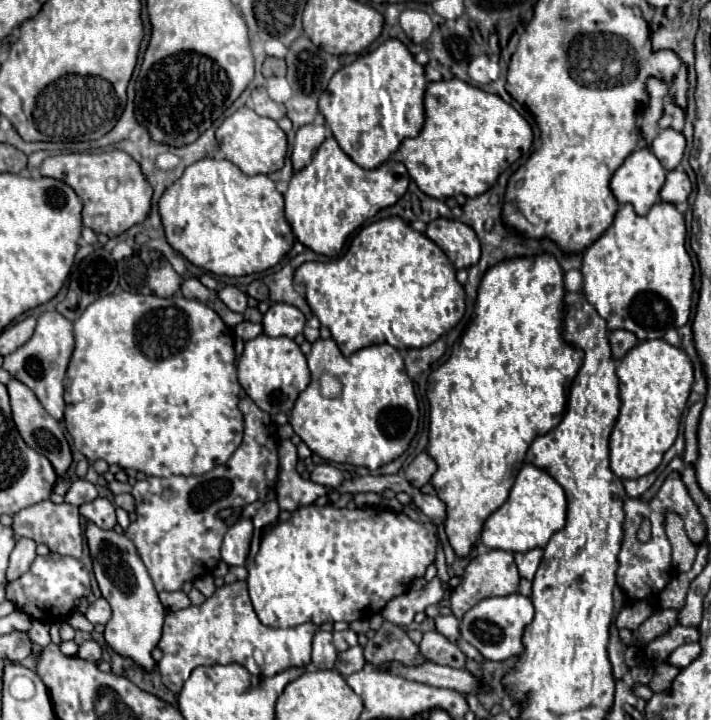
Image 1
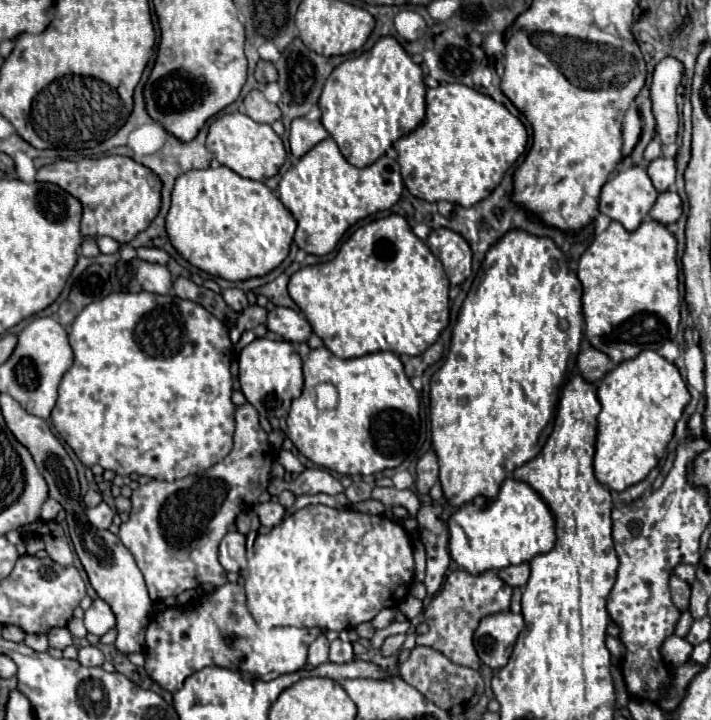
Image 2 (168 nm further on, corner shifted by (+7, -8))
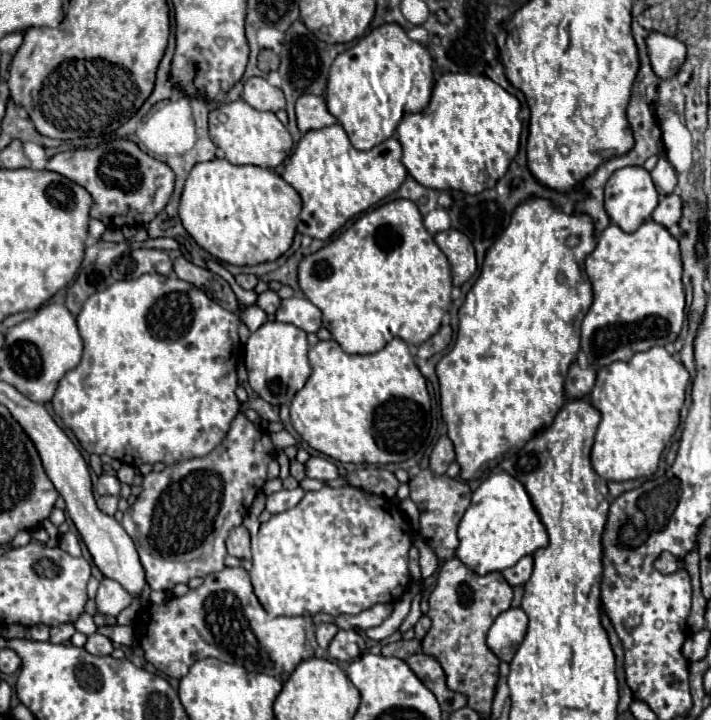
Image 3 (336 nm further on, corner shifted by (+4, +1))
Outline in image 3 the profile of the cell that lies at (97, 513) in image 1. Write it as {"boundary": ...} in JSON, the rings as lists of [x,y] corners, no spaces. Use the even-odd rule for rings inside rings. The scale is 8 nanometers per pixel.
{"boundary":[[[97,496],[97,506],[101,512],[113,516],[117,512],[117,496]]]}

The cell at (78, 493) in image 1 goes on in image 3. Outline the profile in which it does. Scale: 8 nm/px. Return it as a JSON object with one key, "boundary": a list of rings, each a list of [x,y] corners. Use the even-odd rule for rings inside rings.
{"boundary":[[[107,474],[99,476],[99,482],[97,482],[97,492],[99,494],[113,494],[113,496],[117,496],[119,490],[121,490],[121,486],[119,486],[117,478],[107,476]]]}

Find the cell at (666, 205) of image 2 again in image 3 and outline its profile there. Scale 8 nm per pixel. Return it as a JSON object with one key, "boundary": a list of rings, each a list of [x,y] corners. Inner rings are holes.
{"boundary":[[[673,192],[673,194],[667,194],[659,200],[659,204],[657,204],[657,208],[653,210],[651,216],[653,216],[655,222],[663,224],[665,228],[671,228],[681,218],[681,206],[683,206],[681,198]]]}

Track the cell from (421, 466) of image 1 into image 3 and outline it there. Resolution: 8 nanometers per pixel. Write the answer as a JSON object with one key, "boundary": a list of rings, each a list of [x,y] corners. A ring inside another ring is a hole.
{"boundary":[[[441,436],[429,456],[429,468],[433,470],[435,476],[445,474],[445,470],[449,468],[449,464],[455,460],[455,452],[451,446],[451,440],[447,436]]]}

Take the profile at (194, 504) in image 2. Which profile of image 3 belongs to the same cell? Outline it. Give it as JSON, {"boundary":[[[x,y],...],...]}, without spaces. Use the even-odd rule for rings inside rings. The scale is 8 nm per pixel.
{"boundary":[[[243,412],[235,416],[231,428],[219,448],[209,452],[203,458],[183,460],[179,464],[167,466],[161,472],[149,472],[143,476],[143,490],[129,512],[123,514],[123,528],[133,538],[141,564],[145,568],[145,578],[151,590],[173,590],[175,584],[187,584],[195,576],[209,576],[225,568],[223,560],[225,552],[225,538],[231,528],[239,526],[243,516],[247,514],[249,506],[257,492],[263,490],[267,482],[267,464],[275,458],[275,448],[267,432],[259,430]]]}

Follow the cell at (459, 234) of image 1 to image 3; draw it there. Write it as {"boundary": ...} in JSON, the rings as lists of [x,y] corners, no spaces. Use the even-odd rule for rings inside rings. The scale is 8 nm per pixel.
{"boundary":[[[451,228],[435,234],[435,242],[451,264],[453,286],[461,286],[463,282],[467,282],[477,270],[475,248],[471,240],[463,232]]]}

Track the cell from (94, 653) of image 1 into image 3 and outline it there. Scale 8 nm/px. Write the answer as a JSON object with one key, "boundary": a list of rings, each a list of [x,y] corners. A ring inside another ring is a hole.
{"boundary":[[[91,634],[87,636],[87,644],[85,644],[85,650],[93,656],[109,656],[113,652],[113,644],[107,636],[103,634]]]}

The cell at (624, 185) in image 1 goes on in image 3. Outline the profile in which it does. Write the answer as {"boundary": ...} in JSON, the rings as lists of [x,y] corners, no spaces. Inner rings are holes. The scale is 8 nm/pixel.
{"boundary":[[[625,166],[619,168],[605,186],[605,210],[609,218],[621,226],[625,232],[635,232],[643,224],[653,208],[657,206],[657,190],[651,180],[651,174],[643,166]]]}

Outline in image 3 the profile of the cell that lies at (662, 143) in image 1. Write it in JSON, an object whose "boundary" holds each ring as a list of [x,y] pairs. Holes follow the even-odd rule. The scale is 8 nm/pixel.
{"boundary":[[[665,156],[659,158],[659,162],[657,162],[657,166],[653,168],[651,176],[653,176],[655,188],[657,188],[657,192],[659,192],[661,196],[671,194],[671,192],[675,190],[675,186],[677,186],[677,172],[675,172],[675,168],[671,166],[671,162],[669,162]]]}

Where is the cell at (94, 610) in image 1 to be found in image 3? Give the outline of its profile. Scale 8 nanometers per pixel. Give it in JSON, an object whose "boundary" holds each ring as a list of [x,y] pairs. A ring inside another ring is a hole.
{"boundary":[[[103,578],[97,598],[95,598],[95,604],[97,604],[99,614],[119,616],[119,612],[131,604],[131,596],[121,588],[119,582]]]}

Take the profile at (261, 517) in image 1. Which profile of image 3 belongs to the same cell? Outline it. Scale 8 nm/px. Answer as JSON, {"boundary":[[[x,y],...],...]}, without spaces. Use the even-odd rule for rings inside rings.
{"boundary":[[[295,488],[295,490],[279,490],[271,496],[267,496],[267,510],[271,514],[279,514],[279,512],[285,512],[293,506],[299,504],[299,500],[305,496],[305,490],[303,488]]]}

